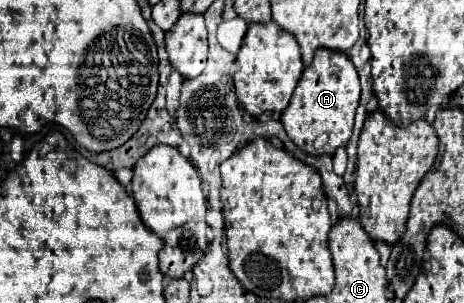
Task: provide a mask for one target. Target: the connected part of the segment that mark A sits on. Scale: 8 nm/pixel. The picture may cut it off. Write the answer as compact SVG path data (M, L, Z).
M318 48L310 66L292 94L288 108L282 112L282 124L288 138L308 154L334 154L338 146L346 146L354 126L354 114L360 100L358 72L346 52Z

